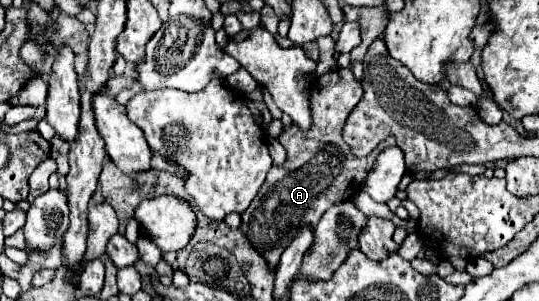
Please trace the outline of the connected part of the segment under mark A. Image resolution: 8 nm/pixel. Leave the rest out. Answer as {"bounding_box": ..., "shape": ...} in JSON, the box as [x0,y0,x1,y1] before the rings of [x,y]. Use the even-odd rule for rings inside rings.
{"bounding_box":[241,70,395,270],"shape":[[[333,70],[311,84],[311,112],[313,112],[311,130],[301,132],[293,124],[285,128],[283,134],[279,136],[279,142],[287,150],[287,162],[279,168],[273,166],[269,170],[267,180],[261,186],[259,194],[241,214],[243,218],[241,232],[245,232],[253,248],[257,248],[261,256],[265,256],[269,268],[275,270],[279,266],[283,250],[301,232],[303,224],[305,226],[317,224],[317,220],[321,220],[325,210],[357,194],[365,176],[369,174],[369,168],[373,168],[377,154],[385,146],[395,144],[395,140],[389,136],[365,158],[357,158],[351,154],[351,148],[345,144],[341,136],[341,128],[345,126],[345,120],[351,114],[351,106],[355,106],[361,100],[361,96],[363,96],[361,84],[349,70]]]}

